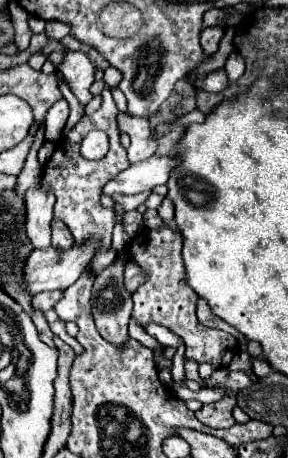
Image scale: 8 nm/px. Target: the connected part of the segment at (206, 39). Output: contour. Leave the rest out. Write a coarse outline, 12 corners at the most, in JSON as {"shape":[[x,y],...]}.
{"shape":[[204,28],[200,44],[204,56],[218,50],[224,28]]}

